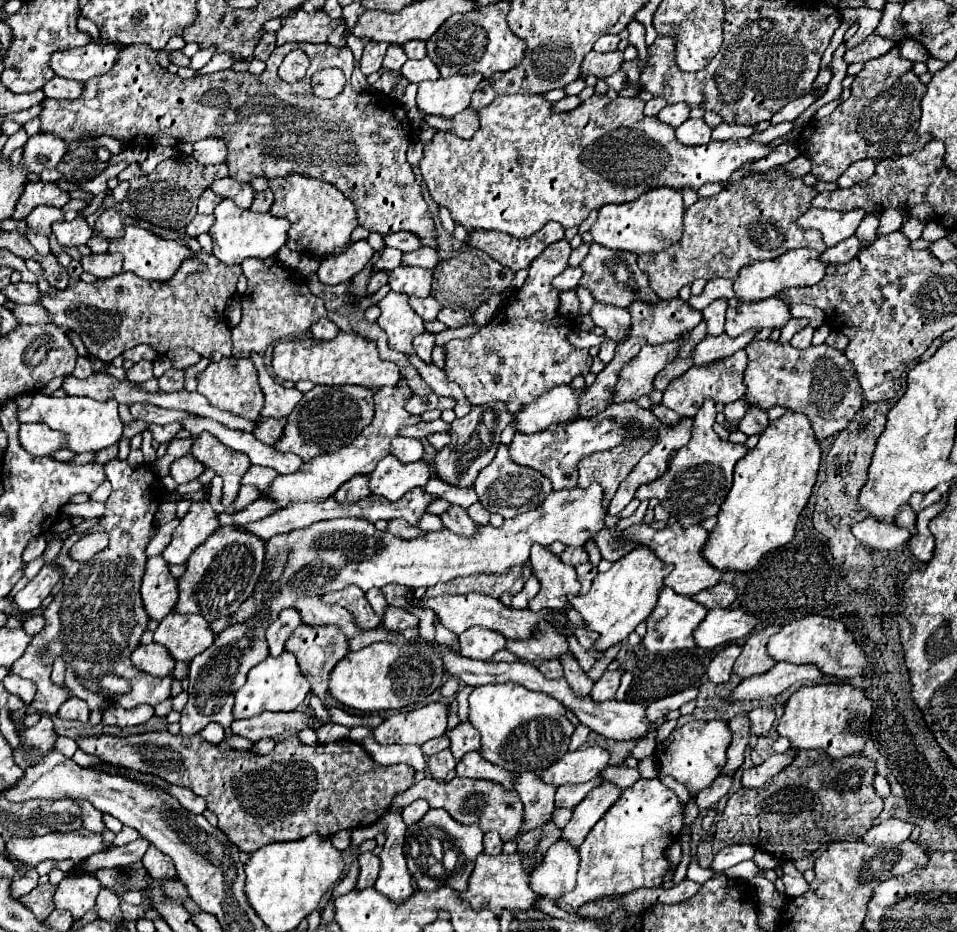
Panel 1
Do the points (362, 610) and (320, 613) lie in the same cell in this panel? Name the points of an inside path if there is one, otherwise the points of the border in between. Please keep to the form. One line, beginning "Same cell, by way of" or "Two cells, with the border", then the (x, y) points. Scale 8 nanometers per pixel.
Two cells, with the border (320, 596), (320, 600), (323, 603), (340, 605), (347, 608), (362, 628), (370, 630)

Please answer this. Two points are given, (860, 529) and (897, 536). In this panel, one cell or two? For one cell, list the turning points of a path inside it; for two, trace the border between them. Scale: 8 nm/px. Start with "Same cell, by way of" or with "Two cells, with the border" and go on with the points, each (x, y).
Same cell, by way of (878, 537)

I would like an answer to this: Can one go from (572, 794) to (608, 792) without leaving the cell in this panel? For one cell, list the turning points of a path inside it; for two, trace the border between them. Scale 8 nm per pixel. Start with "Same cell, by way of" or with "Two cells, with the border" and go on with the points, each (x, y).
Two cells, with the border (572, 810), (579, 803), (582, 803), (587, 798), (587, 795), (592, 790), (595, 790), (595, 787), (600, 787), (605, 781)

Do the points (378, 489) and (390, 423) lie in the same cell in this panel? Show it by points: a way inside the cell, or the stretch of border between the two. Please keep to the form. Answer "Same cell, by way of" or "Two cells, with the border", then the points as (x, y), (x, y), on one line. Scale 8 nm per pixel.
Two cells, with the border (370, 474), (390, 454), (396, 455), (397, 459), (400, 459), (400, 462), (403, 463), (416, 462), (421, 458)

